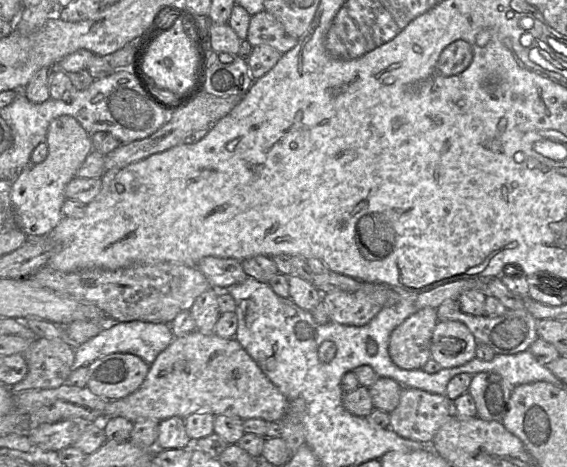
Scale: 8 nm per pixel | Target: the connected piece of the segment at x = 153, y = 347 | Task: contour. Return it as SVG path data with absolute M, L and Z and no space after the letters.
M144 321L109 322L102 331L85 343L75 347L75 358L71 371L88 366L100 357L112 353L130 353L143 359L149 365L173 340L170 324Z

